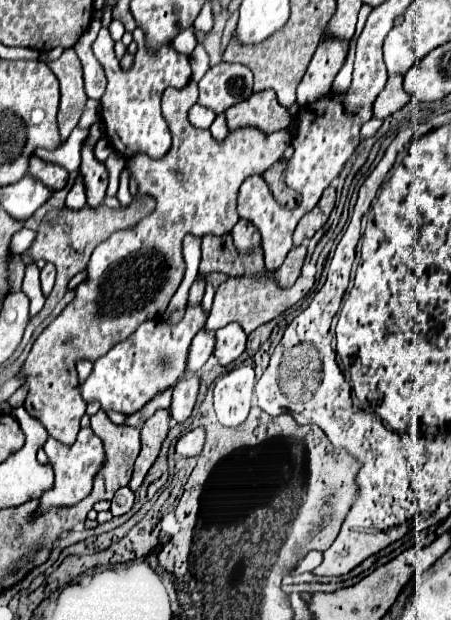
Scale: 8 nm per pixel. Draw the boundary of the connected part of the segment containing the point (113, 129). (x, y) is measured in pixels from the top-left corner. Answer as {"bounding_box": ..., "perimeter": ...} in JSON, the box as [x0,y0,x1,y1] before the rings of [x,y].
{"bounding_box":[93,28,191,158],"perimeter":[[[101,28],[97,40],[93,42],[93,54],[107,78],[107,90],[101,98],[101,122],[105,126],[107,138],[121,156],[147,154],[149,158],[161,158],[171,148],[171,132],[165,118],[161,116],[161,94],[169,86],[183,88],[191,80],[191,60],[189,56],[173,50],[169,44],[161,46],[155,54],[149,54],[145,46],[145,32],[141,28],[135,28],[133,38],[139,50],[129,70],[123,70],[113,54],[113,38],[109,36],[109,28]]]}

